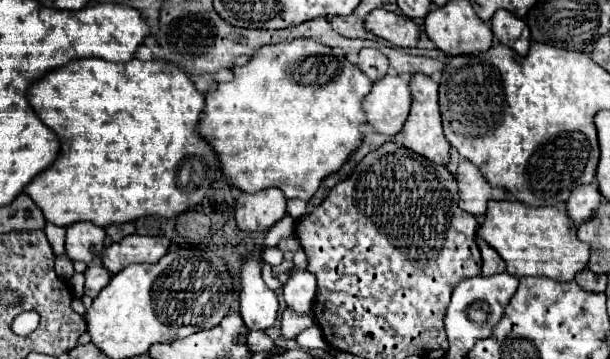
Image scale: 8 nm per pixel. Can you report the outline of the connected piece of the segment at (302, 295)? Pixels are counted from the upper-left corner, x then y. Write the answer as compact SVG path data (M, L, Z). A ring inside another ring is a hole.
M293 268L291 278L283 286L283 296L285 296L287 308L293 310L299 316L311 314L311 306L313 306L313 300L315 300L315 290L317 290L315 276L307 270Z

